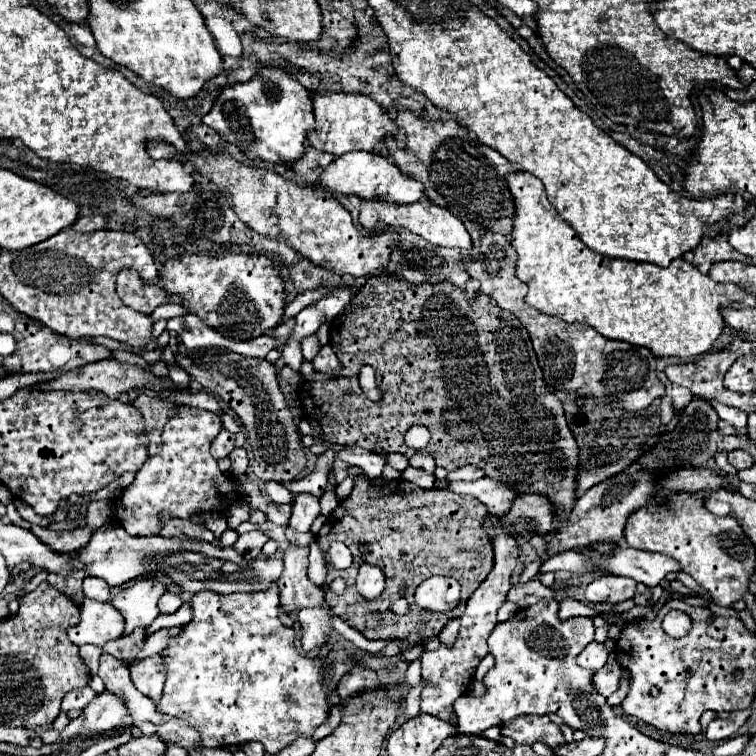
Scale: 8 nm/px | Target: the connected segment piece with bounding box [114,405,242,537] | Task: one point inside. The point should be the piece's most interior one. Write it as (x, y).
(183, 479)

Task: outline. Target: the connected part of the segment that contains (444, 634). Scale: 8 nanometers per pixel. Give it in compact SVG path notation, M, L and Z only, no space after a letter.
M454 617L454 619L450 619L446 625L444 625L444 629L440 631L440 643L448 643L448 641L454 641L456 639L456 633L458 633L458 627L460 627L460 619L458 617Z

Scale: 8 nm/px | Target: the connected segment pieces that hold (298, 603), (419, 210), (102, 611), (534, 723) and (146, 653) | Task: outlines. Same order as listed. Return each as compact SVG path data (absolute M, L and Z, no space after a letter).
M290 545L284 555L284 571L280 575L280 605L286 613L324 603L322 587L314 585L308 575L308 549Z
M362 201L360 207L360 223L366 231L380 231L384 227L404 227L422 239L426 239L432 245L438 247L458 247L464 251L472 251L472 239L464 227L464 223L454 217L450 211L440 209L428 201L418 201L412 205L380 205L378 201Z
M84 599L80 607L80 623L68 627L68 637L74 645L98 645L120 637L124 631L124 617L110 605L100 601Z
M546 715L514 717L512 721L502 723L502 735L512 737L516 743L528 743L528 745L532 745L534 741L542 741L548 747L564 743L560 727L552 723Z
M174 627L174 629L160 629L160 631L156 631L156 633L152 633L146 641L144 641L144 645L142 645L142 649L136 653L136 657L152 657L152 655L156 655L156 653L160 653L164 647L166 647L166 643L168 643L168 635L170 633L178 633L180 631L180 627Z

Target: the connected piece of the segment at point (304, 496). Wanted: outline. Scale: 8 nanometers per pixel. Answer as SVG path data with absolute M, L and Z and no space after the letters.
M298 493L294 497L294 511L292 511L292 517L290 517L290 527L300 531L300 533L306 533L312 525L312 521L318 517L320 513L320 505L318 505L318 499L308 495L308 493Z

